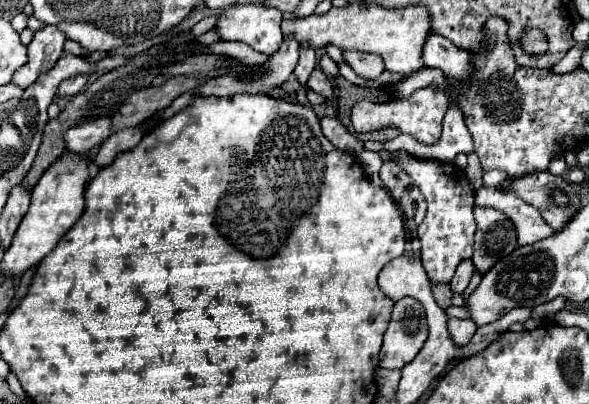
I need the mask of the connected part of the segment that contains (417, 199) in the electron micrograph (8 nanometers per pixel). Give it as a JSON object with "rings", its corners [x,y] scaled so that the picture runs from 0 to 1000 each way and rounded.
{"rings":[[[650,401],[643,426],[650,460],[660,470],[667,495],[677,505],[688,535],[688,569],[701,579],[722,540],[722,490],[705,460],[701,441],[671,401]]]}

